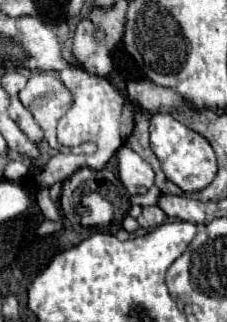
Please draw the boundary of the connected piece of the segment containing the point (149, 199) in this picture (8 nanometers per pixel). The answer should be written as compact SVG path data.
M153 185L145 195L135 195L130 197L130 203L133 205L152 206L157 205L161 193L159 189Z

